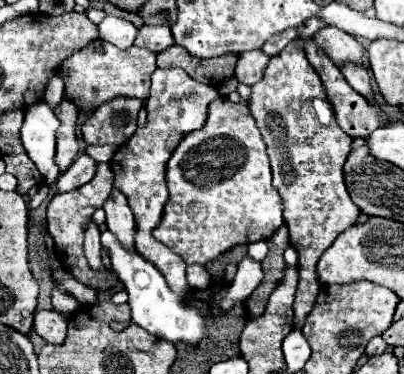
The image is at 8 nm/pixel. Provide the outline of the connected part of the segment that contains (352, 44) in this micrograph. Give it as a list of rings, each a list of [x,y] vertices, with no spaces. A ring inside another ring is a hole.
[[[336,27],[320,29],[312,37],[312,41],[316,43],[318,49],[322,49],[332,59],[332,63],[336,67],[342,67],[346,63],[362,65],[362,57],[364,57],[362,43],[356,37],[344,33],[340,29],[336,29]]]

